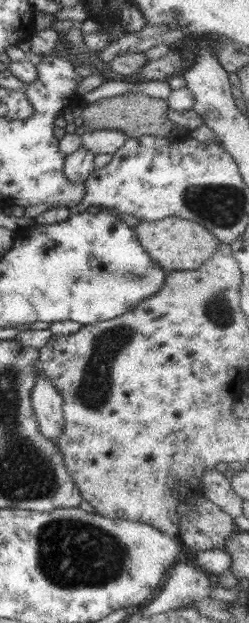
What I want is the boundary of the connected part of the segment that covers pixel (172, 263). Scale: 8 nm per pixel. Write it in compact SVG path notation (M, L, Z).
M165 217L155 222L140 221L133 229L147 254L167 272L197 270L221 244L201 223L179 217Z

